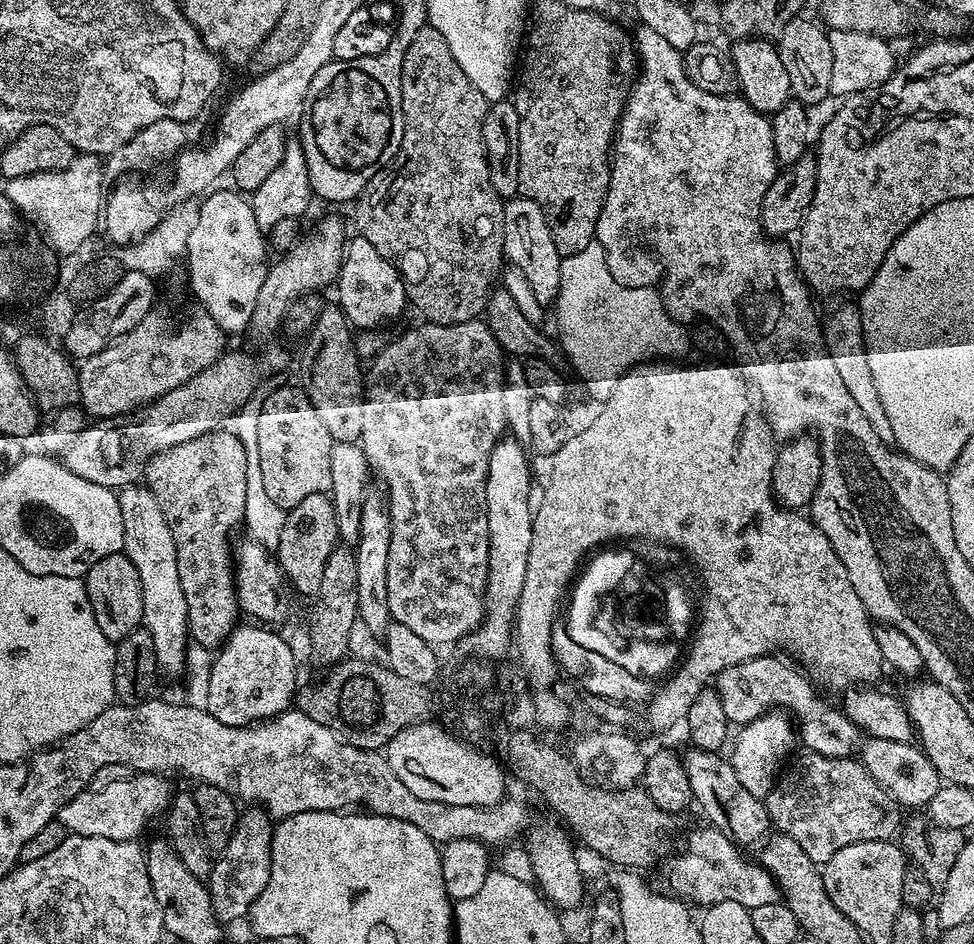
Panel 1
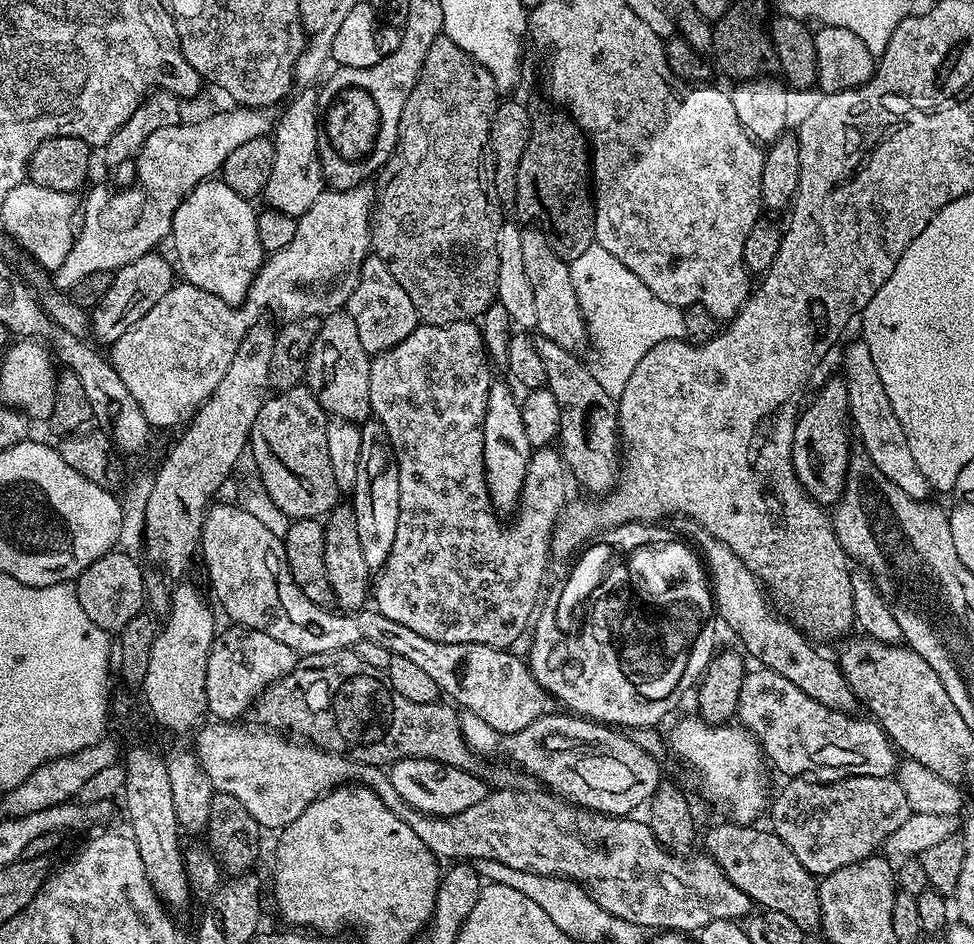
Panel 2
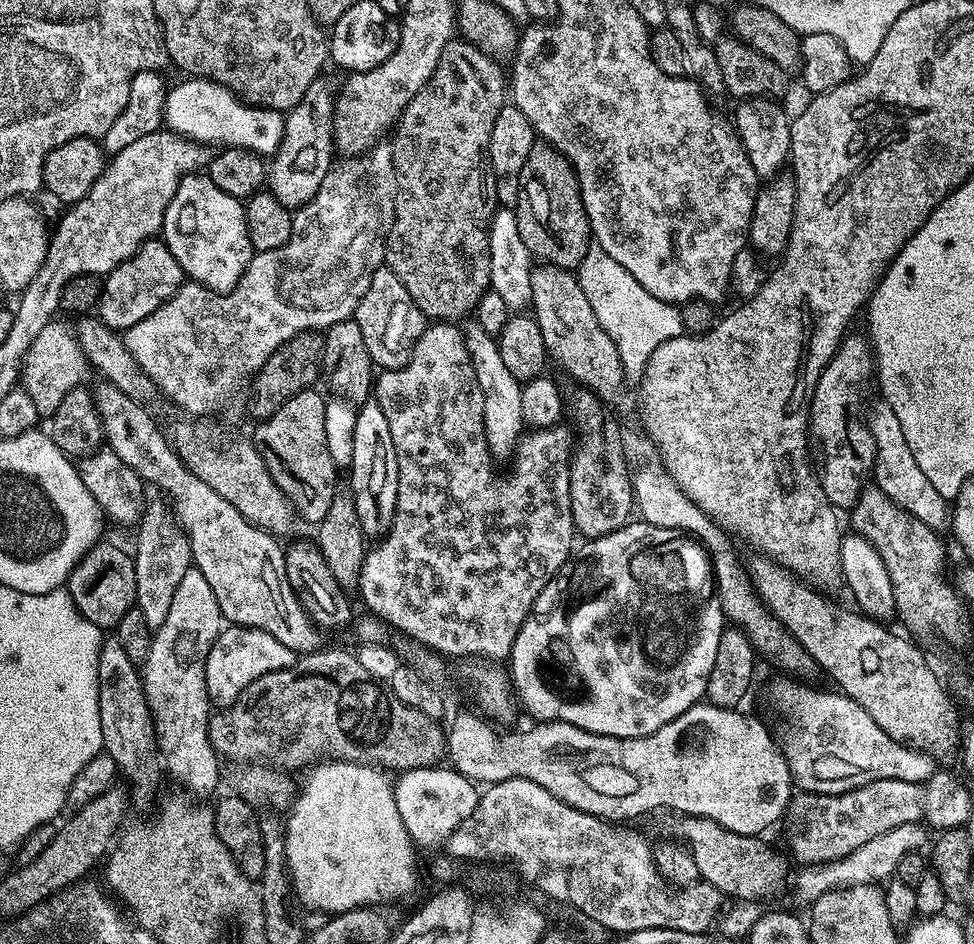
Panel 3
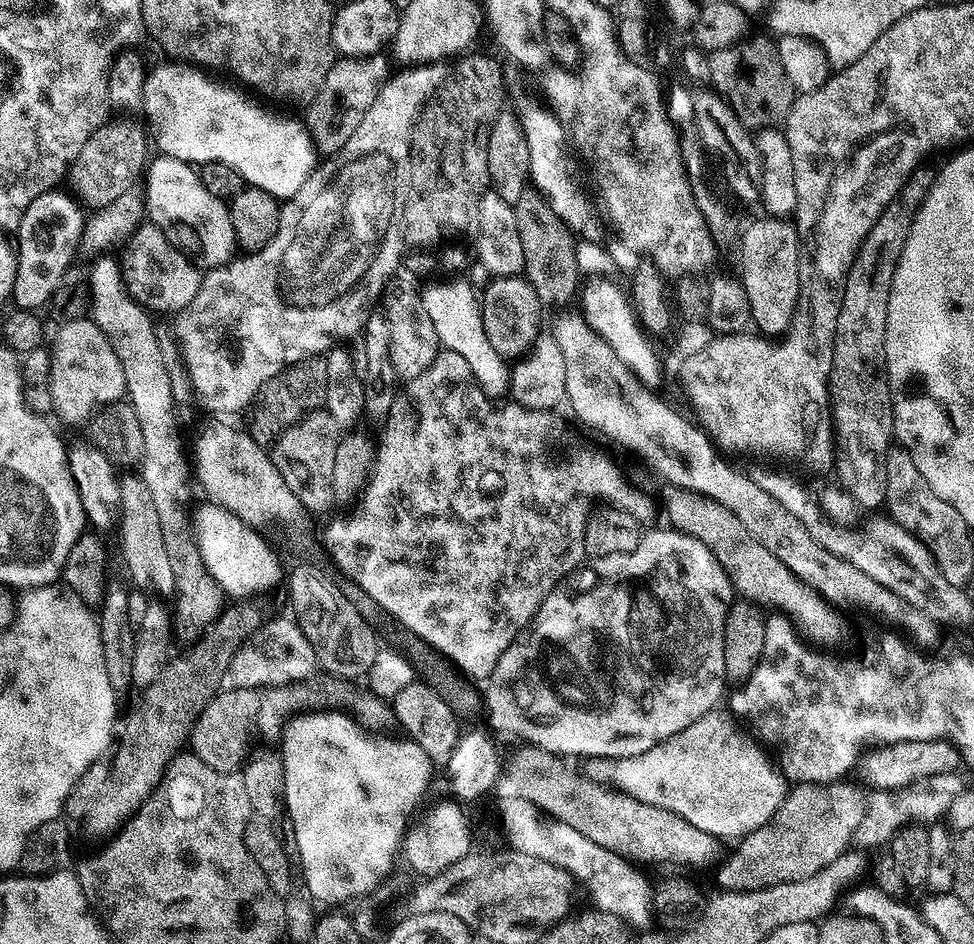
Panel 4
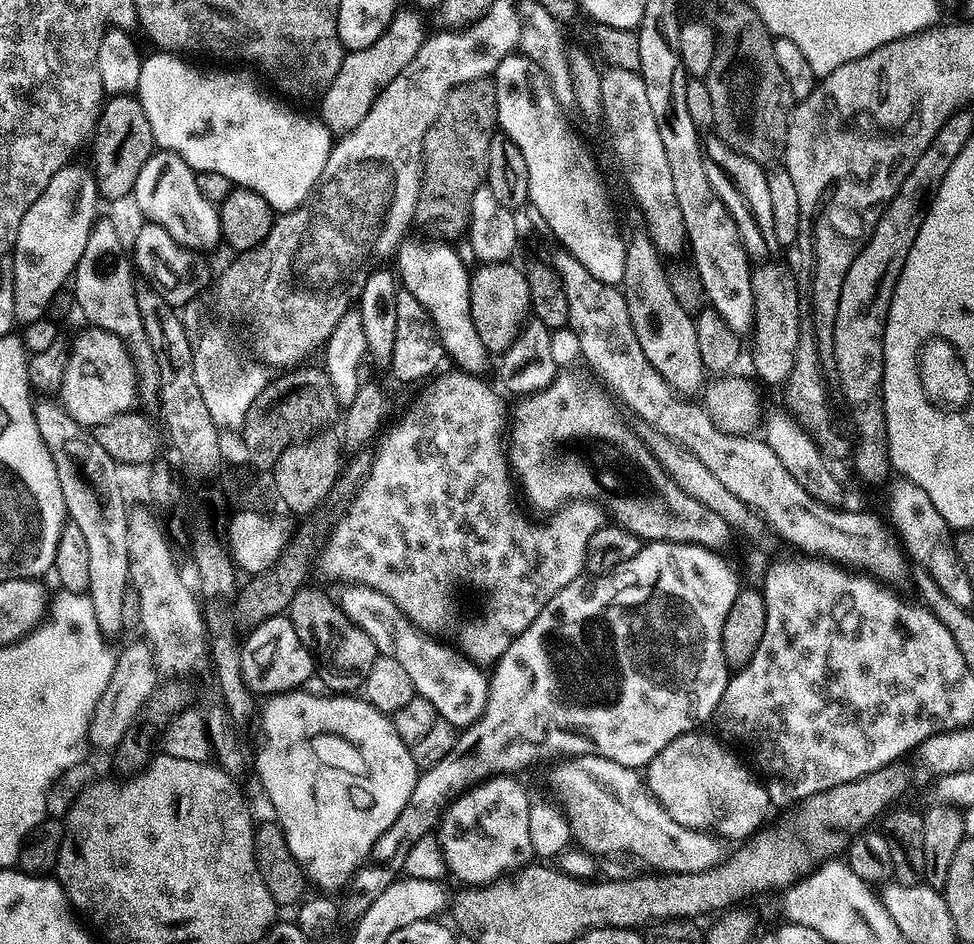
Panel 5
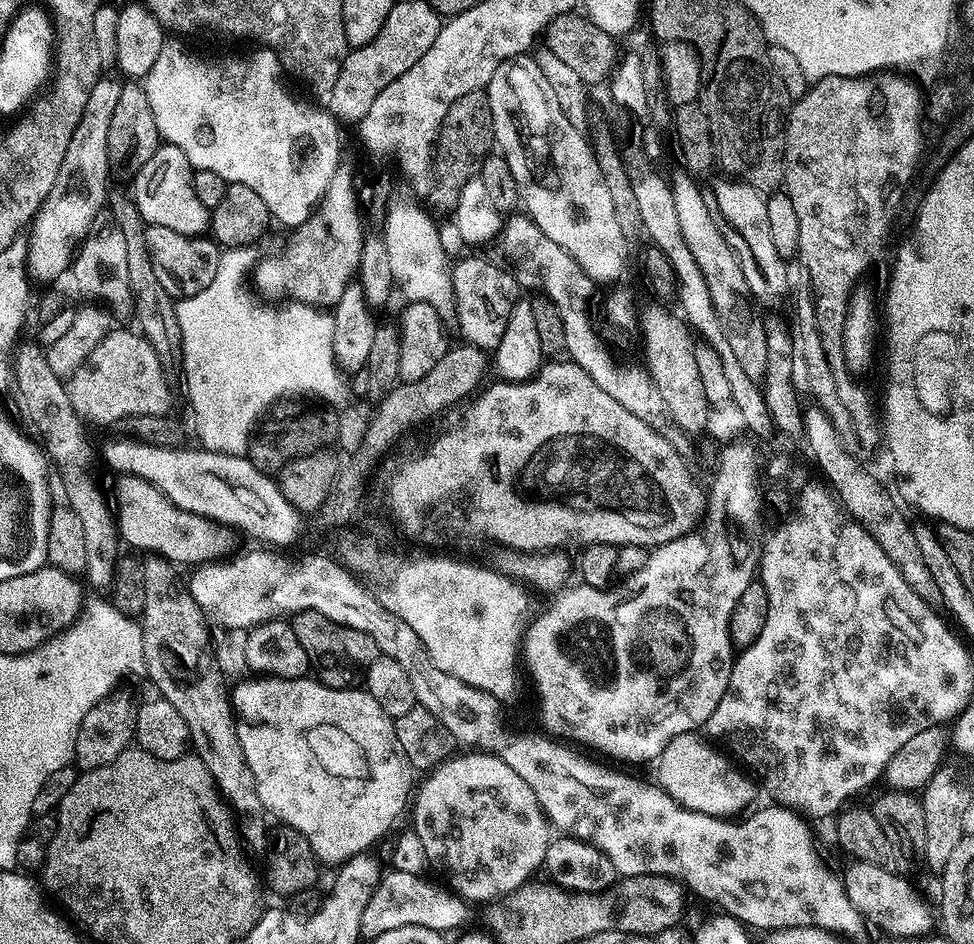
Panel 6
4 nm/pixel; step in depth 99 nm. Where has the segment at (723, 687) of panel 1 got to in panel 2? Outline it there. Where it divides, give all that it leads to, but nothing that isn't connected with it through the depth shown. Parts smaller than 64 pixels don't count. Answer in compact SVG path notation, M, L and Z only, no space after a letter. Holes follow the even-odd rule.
M761 666L756 670L753 676L752 673L745 675L742 690L738 694L736 716L739 723L760 743L767 763L776 764L777 770L786 776L785 778L804 778L812 774L808 772L837 772L835 775L840 778L862 775L891 777L897 771L897 749L875 720L871 718L855 720L855 715L828 709L804 694L782 674Z

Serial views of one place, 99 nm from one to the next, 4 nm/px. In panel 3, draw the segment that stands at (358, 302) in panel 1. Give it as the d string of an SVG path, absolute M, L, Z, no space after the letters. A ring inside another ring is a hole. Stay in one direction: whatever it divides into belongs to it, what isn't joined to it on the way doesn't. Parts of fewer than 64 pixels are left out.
M386 266L379 268L370 280L370 290L366 290L356 307L354 319L362 330L373 365L380 370L406 366L412 358L412 347L422 338L426 327L426 318L422 310L418 310L414 298L410 298L410 290L406 290L406 286L398 282L398 274Z

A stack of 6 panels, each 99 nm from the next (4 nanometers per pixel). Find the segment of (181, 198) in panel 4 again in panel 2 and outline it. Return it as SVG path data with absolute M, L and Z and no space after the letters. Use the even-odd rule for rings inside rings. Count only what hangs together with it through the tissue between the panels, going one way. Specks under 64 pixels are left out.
M219 178L203 180L198 186L194 186L194 190L186 194L178 210L174 210L172 219L170 245L172 244L173 250L176 251L175 263L178 265L179 275L181 272L184 275L181 277L187 283L206 290L206 294L214 294L214 298L222 298L222 302L233 306L243 304L258 270L266 259L262 242L258 242L256 214L257 209L253 201L234 194L234 190L230 190L230 186L226 186Z

